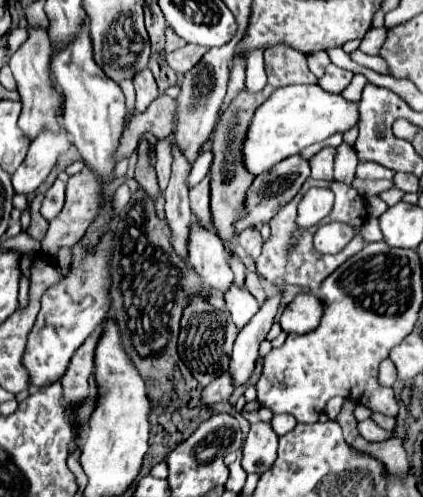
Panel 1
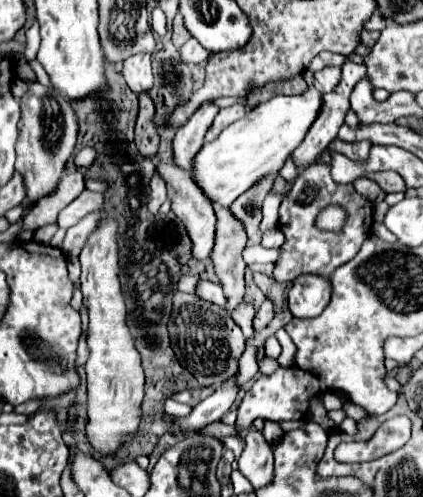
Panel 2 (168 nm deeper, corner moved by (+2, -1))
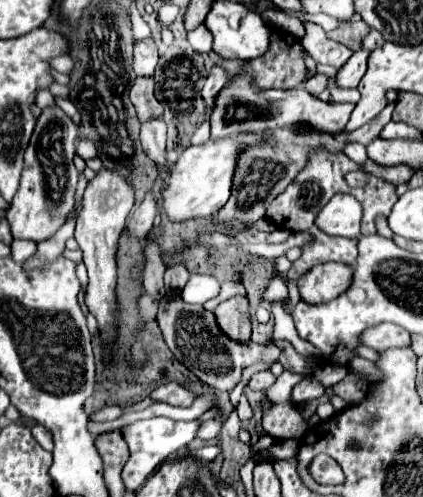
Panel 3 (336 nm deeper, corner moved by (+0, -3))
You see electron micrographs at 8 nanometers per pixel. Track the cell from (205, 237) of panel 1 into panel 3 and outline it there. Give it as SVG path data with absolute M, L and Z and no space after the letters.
M156 117L140 125L140 143L144 153L156 161L166 165L166 123Z

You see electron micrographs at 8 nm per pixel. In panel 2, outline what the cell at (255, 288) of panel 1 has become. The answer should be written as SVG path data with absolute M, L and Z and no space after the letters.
M264 299L264 303L260 305L256 317L254 317L254 329L262 329L266 327L274 317L274 303L270 299Z

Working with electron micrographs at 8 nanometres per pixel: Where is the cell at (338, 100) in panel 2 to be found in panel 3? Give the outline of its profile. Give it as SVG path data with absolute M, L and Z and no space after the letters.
M358 49L354 51L354 55L346 61L346 65L338 71L336 75L336 83L340 87L358 87L364 71L366 71L366 59L368 59L368 51L366 49Z

